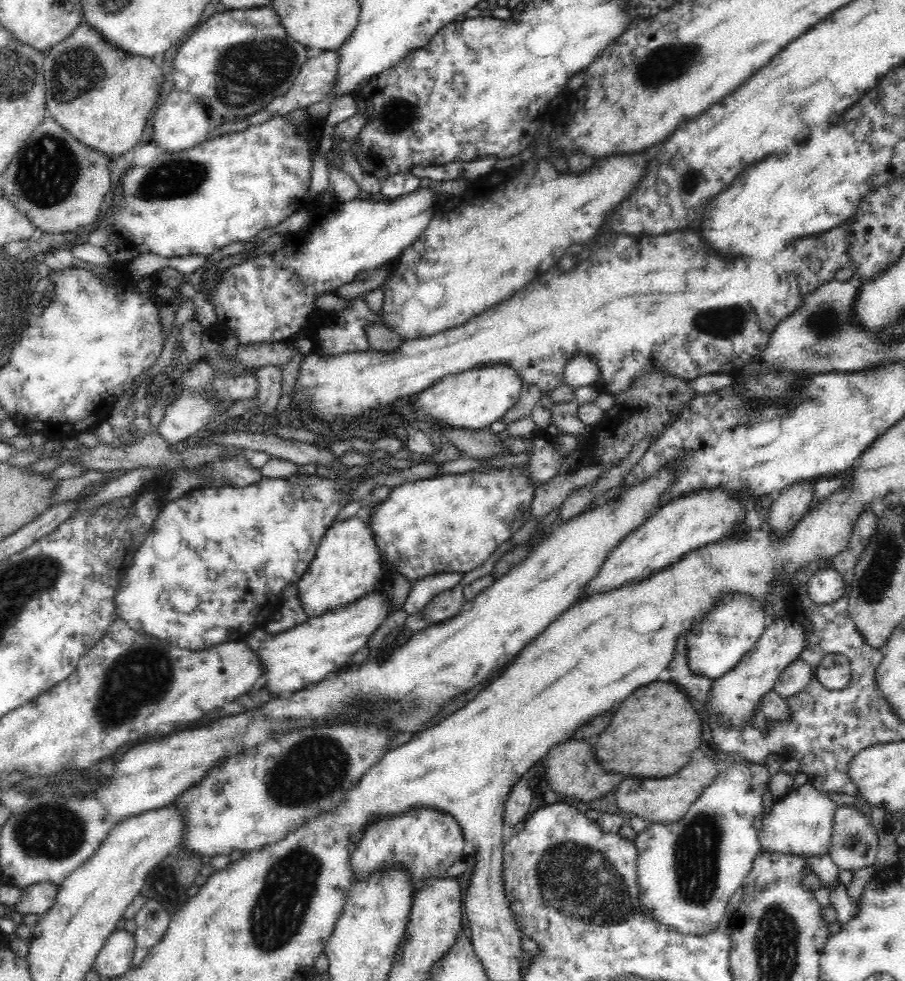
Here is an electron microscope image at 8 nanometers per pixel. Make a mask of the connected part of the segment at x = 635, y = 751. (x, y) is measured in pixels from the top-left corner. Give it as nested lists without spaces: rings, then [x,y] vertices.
[[[652,682],[644,688],[638,688],[624,700],[622,708],[614,714],[612,724],[598,736],[598,742],[594,742],[594,748],[600,766],[608,772],[618,772],[624,776],[642,774],[646,778],[668,778],[668,774],[676,774],[676,770],[682,770],[688,764],[688,758],[692,758],[692,752],[700,748],[700,742],[702,720],[686,696],[670,682]]]

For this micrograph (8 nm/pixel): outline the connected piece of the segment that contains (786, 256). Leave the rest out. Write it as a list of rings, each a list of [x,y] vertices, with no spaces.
[[[844,221],[836,228],[832,228],[827,232],[820,235],[806,235],[793,241],[787,249],[782,250],[778,256],[774,257],[772,262],[758,262],[753,260],[737,260],[734,257],[726,258],[718,256],[719,253],[714,252],[706,245],[704,238],[698,232],[690,230],[691,226],[686,227],[679,232],[658,235],[658,236],[630,236],[630,235],[617,235],[615,240],[610,240],[603,248],[600,248],[596,253],[605,253],[606,260],[600,262],[600,257],[597,260],[584,260],[582,264],[578,264],[574,270],[570,270],[568,274],[554,274],[554,268],[548,270],[548,274],[538,276],[535,281],[529,282],[520,292],[516,292],[512,298],[506,300],[486,310],[486,312],[479,314],[472,318],[471,321],[465,322],[462,326],[445,330],[440,334],[432,335],[431,337],[412,339],[406,341],[396,351],[381,352],[373,351],[371,348],[367,351],[356,351],[352,354],[341,354],[334,356],[327,356],[320,351],[320,354],[312,354],[302,359],[302,368],[300,368],[300,376],[298,376],[298,384],[296,384],[296,406],[298,410],[304,410],[308,416],[322,420],[322,422],[336,422],[336,420],[348,420],[348,418],[356,418],[362,412],[390,404],[396,398],[402,396],[415,395],[416,392],[423,391],[432,386],[440,378],[448,377],[452,374],[464,373],[471,369],[482,369],[486,366],[503,365],[508,366],[510,369],[516,371],[520,375],[523,384],[536,384],[542,392],[553,391],[556,386],[560,386],[562,382],[562,368],[565,368],[567,363],[575,356],[576,353],[585,354],[595,361],[598,369],[600,369],[601,380],[600,384],[606,393],[618,394],[622,393],[637,377],[643,373],[664,373],[668,377],[679,377],[685,381],[694,381],[700,376],[708,374],[731,374],[739,372],[744,367],[748,366],[756,357],[759,357],[766,348],[769,338],[772,336],[774,329],[782,320],[790,316],[794,311],[800,308],[800,304],[785,304],[784,301],[788,298],[788,294],[798,294],[806,298],[810,294],[814,294],[816,289],[821,284],[826,284],[834,280],[836,273],[846,267],[851,267],[852,262],[849,261],[848,242],[846,236],[850,234],[849,228],[850,221]]]

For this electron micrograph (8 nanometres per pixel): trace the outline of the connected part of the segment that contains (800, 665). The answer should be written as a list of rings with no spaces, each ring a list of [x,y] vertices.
[[[801,658],[791,662],[772,686],[782,698],[794,696],[802,692],[807,684],[812,680],[814,670]]]

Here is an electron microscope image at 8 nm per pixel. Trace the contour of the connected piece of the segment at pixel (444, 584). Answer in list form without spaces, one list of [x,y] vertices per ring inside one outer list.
[[[457,572],[441,573],[440,575],[429,575],[413,581],[408,596],[402,605],[404,612],[407,613],[407,616],[422,612],[422,609],[426,608],[426,605],[437,594],[458,585],[463,575],[463,573]]]

